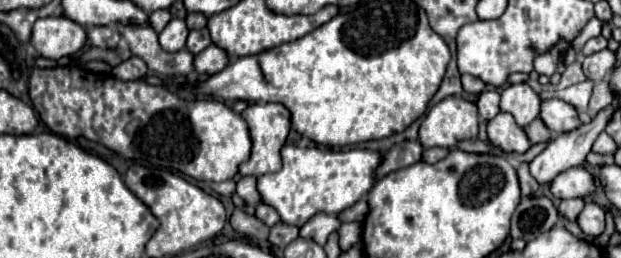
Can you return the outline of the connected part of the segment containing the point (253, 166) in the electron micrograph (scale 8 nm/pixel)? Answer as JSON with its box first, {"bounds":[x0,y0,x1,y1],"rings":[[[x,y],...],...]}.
{"bounds":[240,103,292,175],"rings":[[[254,103],[250,105],[242,117],[246,119],[248,127],[250,127],[250,137],[252,137],[252,155],[246,163],[240,165],[240,175],[266,175],[266,173],[274,173],[280,171],[282,165],[282,157],[280,157],[280,149],[290,133],[292,127],[292,115],[290,111],[280,105],[280,103]]]}

